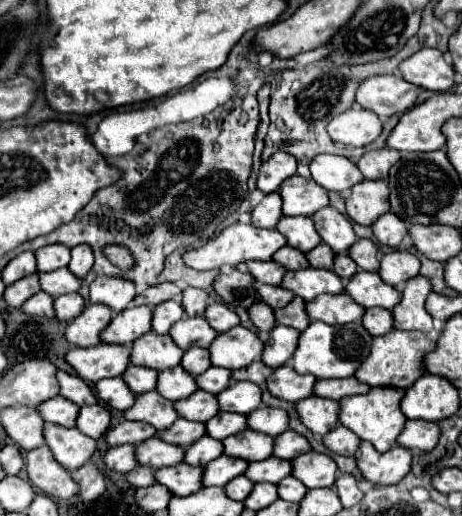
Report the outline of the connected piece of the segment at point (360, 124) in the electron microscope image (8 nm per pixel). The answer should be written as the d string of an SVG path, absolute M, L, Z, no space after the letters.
M349 108L329 122L329 136L333 142L347 146L367 146L381 134L381 118L363 108Z

